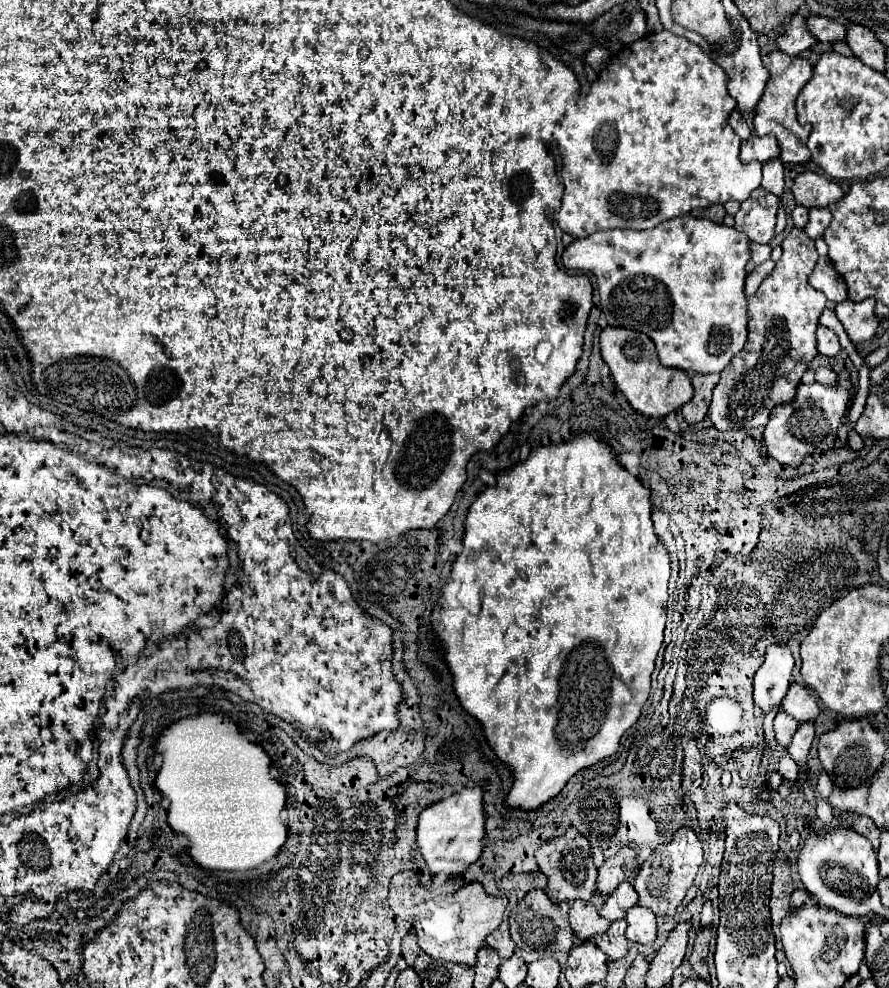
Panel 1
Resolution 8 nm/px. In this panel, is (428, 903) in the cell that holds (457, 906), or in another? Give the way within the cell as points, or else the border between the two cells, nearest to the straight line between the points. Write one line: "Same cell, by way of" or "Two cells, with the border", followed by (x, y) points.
Same cell, by way of (446, 912)

